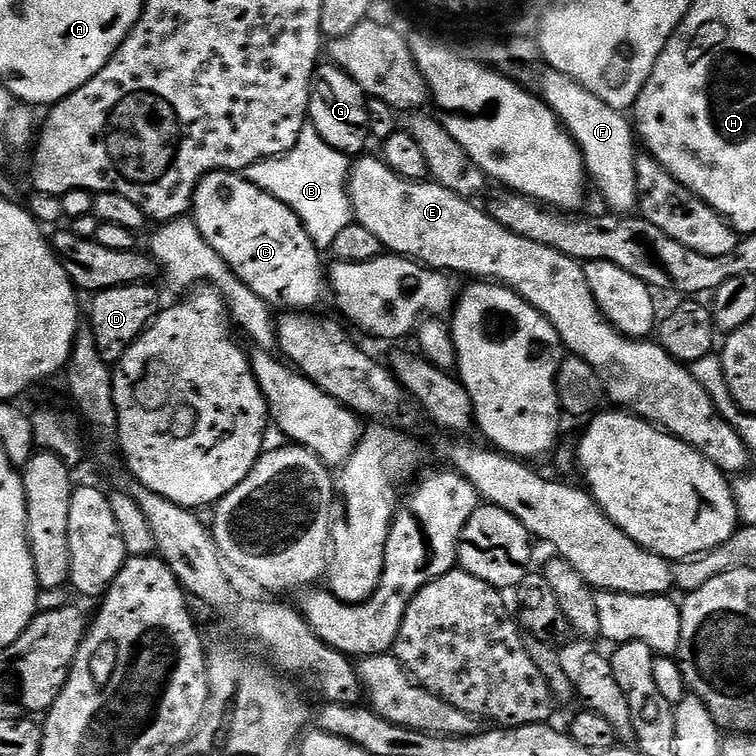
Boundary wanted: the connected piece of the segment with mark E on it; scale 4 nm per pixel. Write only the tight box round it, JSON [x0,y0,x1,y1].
[348,155,754,474]

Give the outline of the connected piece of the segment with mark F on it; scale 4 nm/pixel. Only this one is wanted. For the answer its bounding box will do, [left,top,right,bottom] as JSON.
[538,71,640,214]

